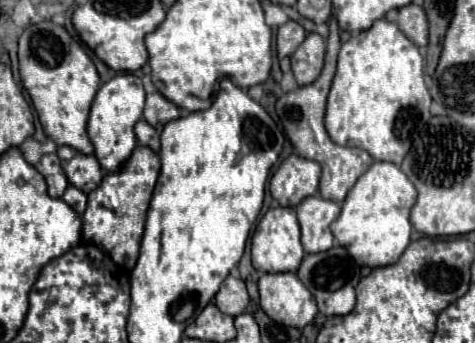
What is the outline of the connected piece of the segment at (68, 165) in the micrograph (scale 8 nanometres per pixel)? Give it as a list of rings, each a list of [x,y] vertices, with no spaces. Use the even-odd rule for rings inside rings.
[[[60,146],[56,154],[60,156],[60,164],[72,186],[80,188],[84,194],[90,194],[100,184],[102,170],[92,154],[82,154],[70,146]]]

